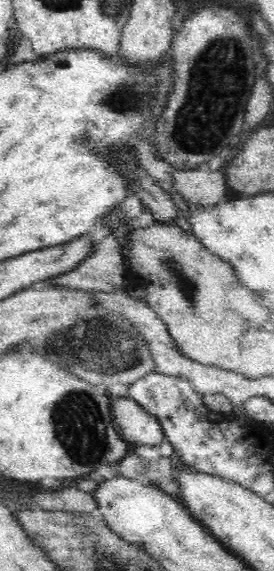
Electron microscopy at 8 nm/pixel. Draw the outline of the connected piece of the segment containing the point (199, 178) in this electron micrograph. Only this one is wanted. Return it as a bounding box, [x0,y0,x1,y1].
[173,167,226,207]

